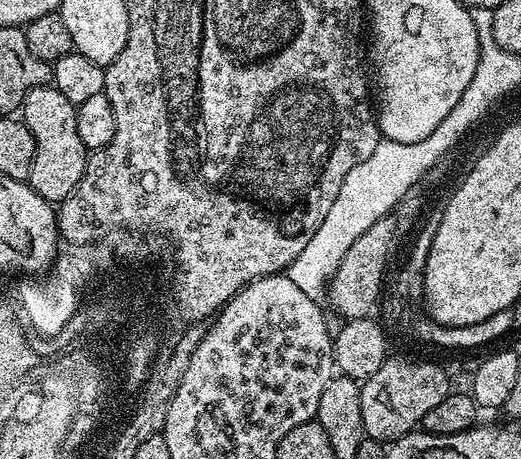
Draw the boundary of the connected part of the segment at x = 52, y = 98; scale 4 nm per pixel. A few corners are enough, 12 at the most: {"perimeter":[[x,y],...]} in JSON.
{"perimeter":[[53,84],[22,100],[35,139],[28,184],[61,203],[88,151],[76,107]]}

